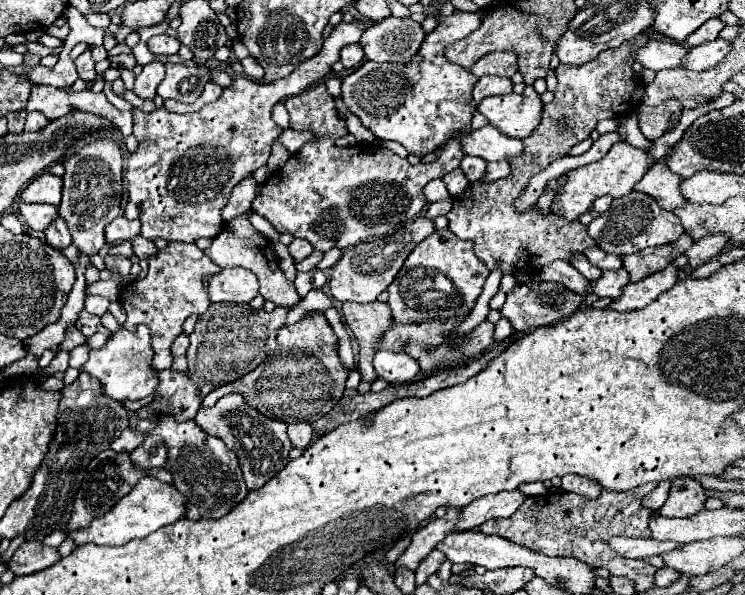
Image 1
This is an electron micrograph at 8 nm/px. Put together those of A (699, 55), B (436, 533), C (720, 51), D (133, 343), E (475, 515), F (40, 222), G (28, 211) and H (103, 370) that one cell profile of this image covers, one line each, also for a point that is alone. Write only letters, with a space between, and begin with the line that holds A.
A C
B
D H
E
F G

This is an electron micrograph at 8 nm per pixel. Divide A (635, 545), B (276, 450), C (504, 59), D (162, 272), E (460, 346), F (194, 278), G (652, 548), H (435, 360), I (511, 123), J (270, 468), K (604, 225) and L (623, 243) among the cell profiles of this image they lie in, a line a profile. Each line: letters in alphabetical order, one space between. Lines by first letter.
A G
B J
C
D F
E H
I
K L

